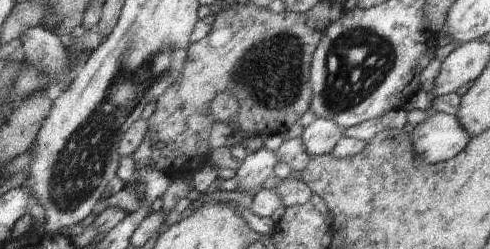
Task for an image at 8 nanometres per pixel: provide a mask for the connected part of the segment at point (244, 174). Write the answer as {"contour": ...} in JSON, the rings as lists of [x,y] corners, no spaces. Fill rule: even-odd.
{"contour":[[[262,147],[242,161],[242,165],[236,170],[237,191],[254,195],[262,189],[262,183],[268,179],[274,171],[274,166],[279,160],[276,151]]]}

